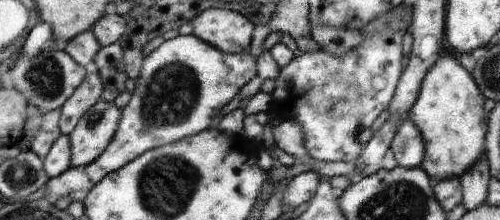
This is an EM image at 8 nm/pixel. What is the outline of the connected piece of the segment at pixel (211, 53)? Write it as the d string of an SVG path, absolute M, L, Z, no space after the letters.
M176 36L162 42L150 56L144 58L140 76L136 78L134 92L128 104L120 110L118 130L114 140L104 150L104 154L86 168L68 168L62 178L52 178L44 188L44 196L56 202L60 196L70 196L70 200L84 200L88 192L102 182L108 174L114 174L122 166L134 162L134 158L146 154L148 150L170 146L182 140L182 136L194 136L204 130L212 116L224 108L240 88L256 76L256 58L250 50L238 54L226 54L220 48L206 44L196 36Z

